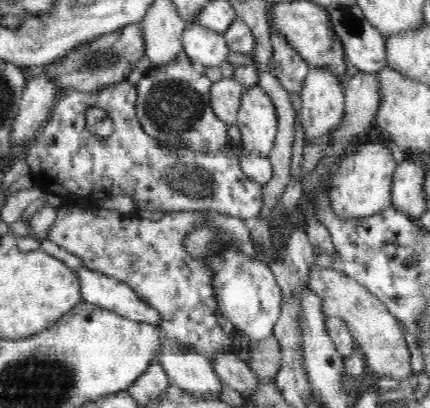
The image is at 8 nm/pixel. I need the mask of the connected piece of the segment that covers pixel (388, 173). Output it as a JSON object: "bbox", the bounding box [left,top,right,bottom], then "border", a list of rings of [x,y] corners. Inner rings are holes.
{"bbox":[330,135,397,221],"border":[[[371,135],[353,155],[342,159],[330,172],[330,200],[332,211],[348,221],[382,213],[392,206],[392,183],[397,163],[387,147],[383,135]]]}

